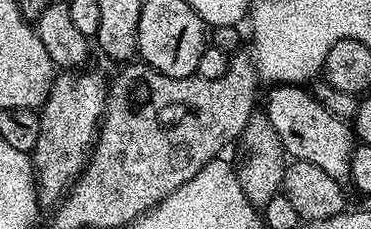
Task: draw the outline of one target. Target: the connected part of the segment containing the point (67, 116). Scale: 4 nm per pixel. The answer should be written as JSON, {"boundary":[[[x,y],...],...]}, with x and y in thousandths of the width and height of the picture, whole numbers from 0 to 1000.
{"boundary":[[[167,314],[148,336],[135,371],[135,410],[124,450],[108,472],[108,611],[97,611],[97,646],[86,659],[102,860],[116,886],[154,886],[210,790],[210,764],[232,734],[243,703],[253,624],[270,563],[270,537],[286,472],[288,380],[253,323],[232,314]]]}

